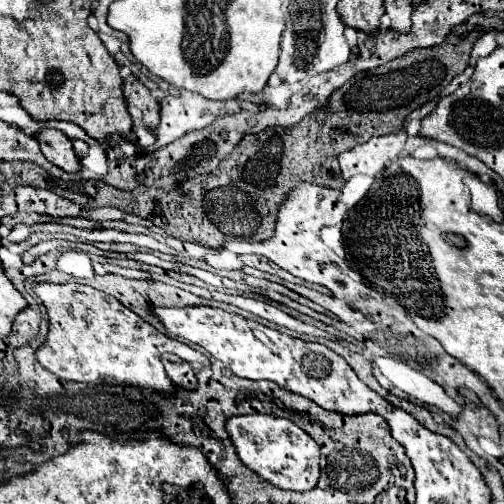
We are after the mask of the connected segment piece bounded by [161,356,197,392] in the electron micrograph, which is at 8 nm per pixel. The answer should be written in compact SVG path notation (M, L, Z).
M163 356L161 358L163 364L165 364L165 372L167 376L183 390L189 390L193 392L197 388L197 380L193 378L193 368L183 362L179 356Z

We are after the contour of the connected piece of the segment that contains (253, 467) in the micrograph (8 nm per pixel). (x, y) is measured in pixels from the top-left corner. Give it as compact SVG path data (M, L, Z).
M231 416L225 424L239 460L257 476L277 488L307 492L319 482L319 450L317 442L295 426L291 420L277 416Z

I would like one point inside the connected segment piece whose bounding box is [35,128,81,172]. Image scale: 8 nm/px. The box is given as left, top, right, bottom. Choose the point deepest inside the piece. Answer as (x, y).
(56, 148)

